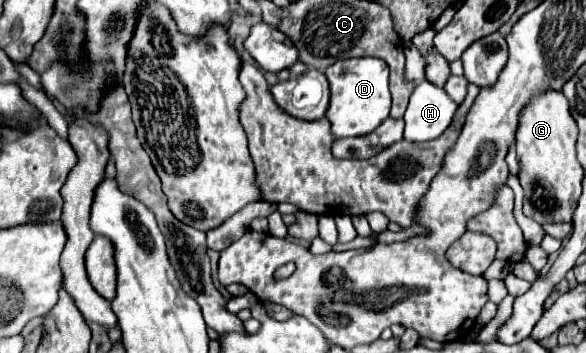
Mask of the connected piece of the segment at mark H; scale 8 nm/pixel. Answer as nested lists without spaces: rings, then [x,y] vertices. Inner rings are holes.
[[[421,81],[411,93],[409,107],[405,111],[403,139],[411,143],[423,143],[437,139],[449,125],[457,111],[457,105],[445,95],[443,89]]]

